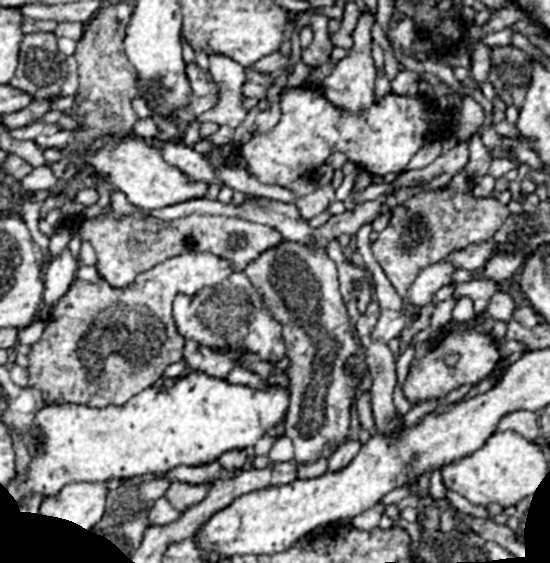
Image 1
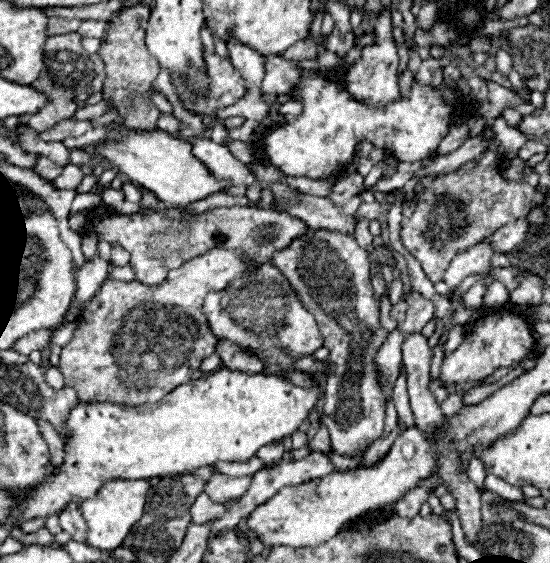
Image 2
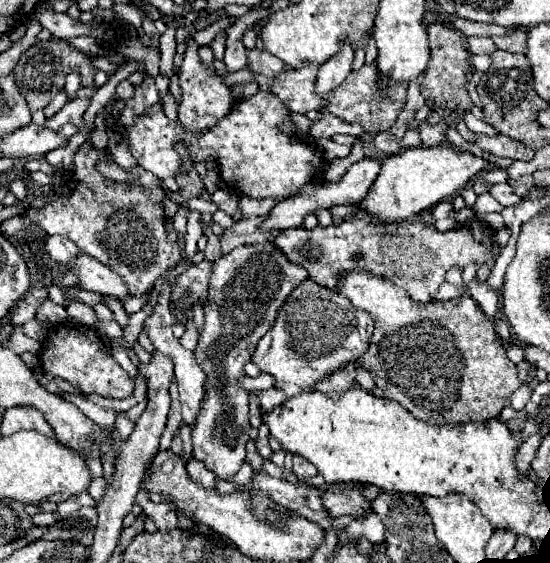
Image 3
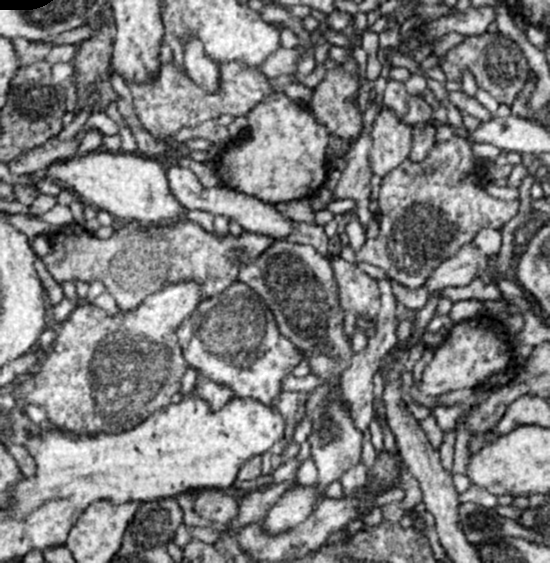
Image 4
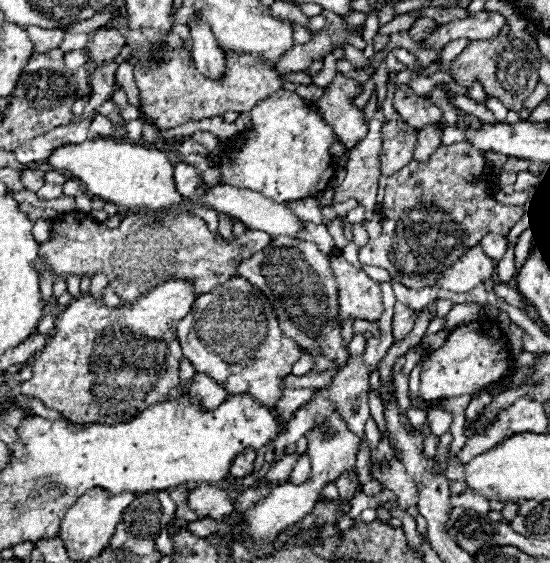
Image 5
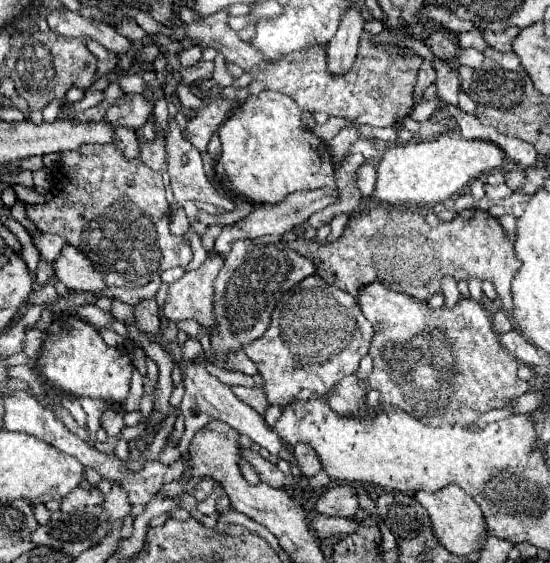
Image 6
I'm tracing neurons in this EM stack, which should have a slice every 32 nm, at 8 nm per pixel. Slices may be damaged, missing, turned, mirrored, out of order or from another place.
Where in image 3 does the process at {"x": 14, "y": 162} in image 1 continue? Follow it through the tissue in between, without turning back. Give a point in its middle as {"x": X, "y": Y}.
{"x": 522, "y": 185}

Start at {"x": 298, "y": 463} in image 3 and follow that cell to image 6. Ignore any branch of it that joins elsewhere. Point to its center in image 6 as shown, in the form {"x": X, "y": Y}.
{"x": 309, "y": 465}

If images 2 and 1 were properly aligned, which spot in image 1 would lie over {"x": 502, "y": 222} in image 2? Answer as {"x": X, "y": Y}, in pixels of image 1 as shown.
{"x": 472, "y": 238}

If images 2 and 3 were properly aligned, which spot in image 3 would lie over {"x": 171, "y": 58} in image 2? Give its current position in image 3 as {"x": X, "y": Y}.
{"x": 405, "y": 76}

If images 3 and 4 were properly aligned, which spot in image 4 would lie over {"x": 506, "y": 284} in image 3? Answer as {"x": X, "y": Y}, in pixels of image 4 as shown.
{"x": 42, "y": 296}

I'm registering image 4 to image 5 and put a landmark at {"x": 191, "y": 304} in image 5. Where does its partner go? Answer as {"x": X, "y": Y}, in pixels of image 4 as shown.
{"x": 190, "y": 310}

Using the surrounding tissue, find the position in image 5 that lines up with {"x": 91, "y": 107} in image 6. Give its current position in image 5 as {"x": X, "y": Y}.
{"x": 458, "y": 107}

